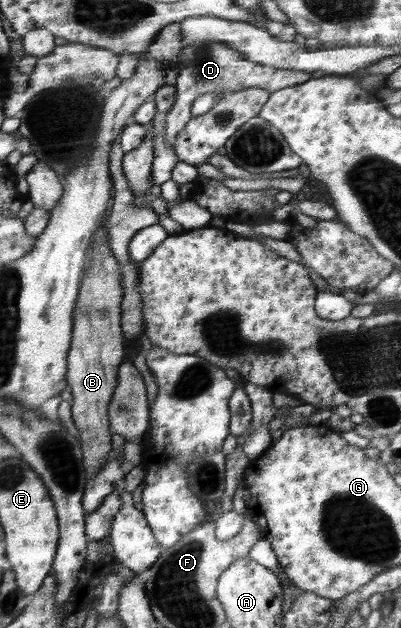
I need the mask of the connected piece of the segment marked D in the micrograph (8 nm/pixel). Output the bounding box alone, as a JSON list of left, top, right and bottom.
[166,40,313,147]

